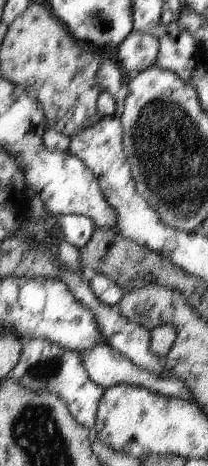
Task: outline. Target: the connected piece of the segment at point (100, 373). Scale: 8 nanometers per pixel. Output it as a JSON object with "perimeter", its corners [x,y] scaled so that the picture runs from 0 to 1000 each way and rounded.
{"perimeter":[[[505,732],[476,734],[438,751],[409,751],[389,762],[438,818],[452,818],[466,826],[486,826],[500,837],[563,824],[630,824],[630,828],[716,833],[736,841],[784,845],[784,850],[832,850],[832,854],[870,854],[870,858],[923,858],[918,841],[909,841],[909,833],[889,828],[880,815],[861,815],[846,809],[774,811],[774,807],[755,807],[736,798],[697,792],[678,794],[678,790],[601,766],[591,758],[548,751]]]}

